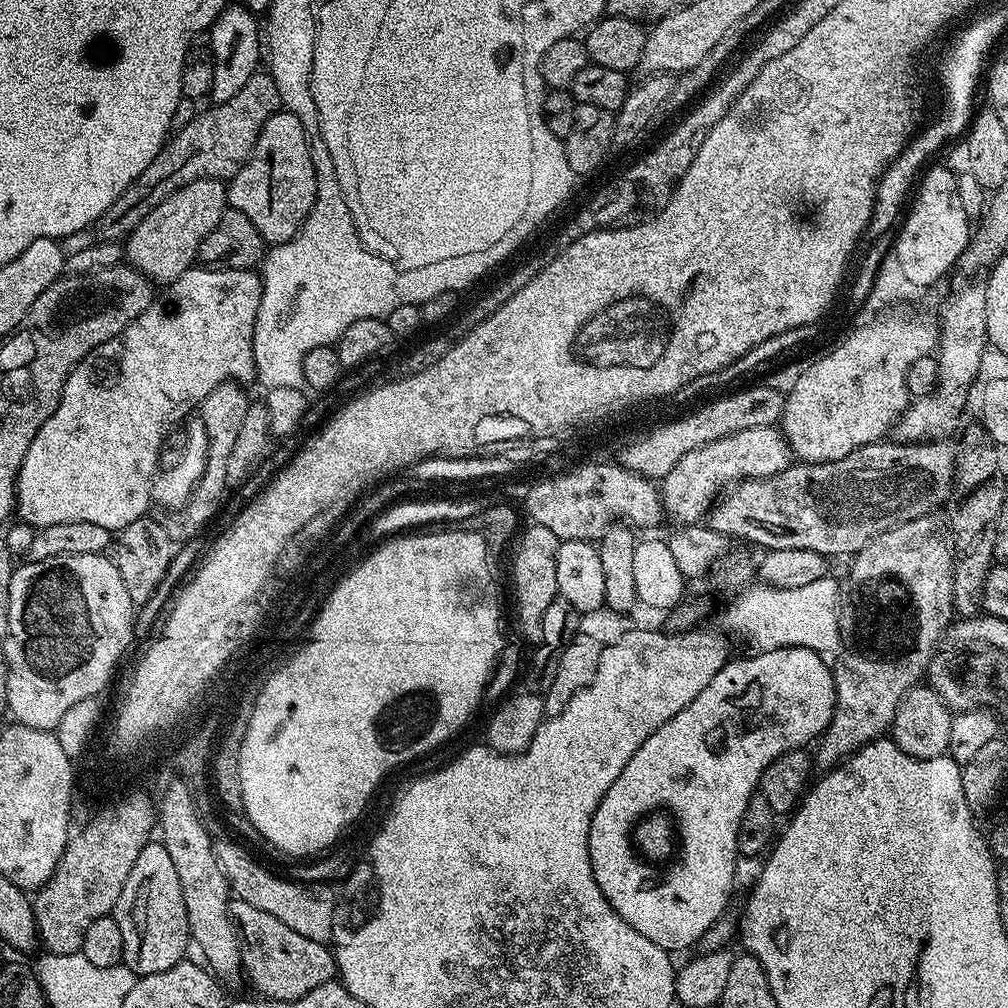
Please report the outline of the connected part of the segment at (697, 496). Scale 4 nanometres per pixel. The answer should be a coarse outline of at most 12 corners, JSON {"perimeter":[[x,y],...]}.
{"perimeter":[[779,427],[683,454],[659,481],[673,525],[700,524],[733,482],[793,463]]}

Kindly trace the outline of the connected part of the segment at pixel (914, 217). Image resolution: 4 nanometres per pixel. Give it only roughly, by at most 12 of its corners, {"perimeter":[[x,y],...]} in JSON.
{"perimeter":[[957,173],[919,177],[894,262],[913,289],[942,279],[970,243]]}

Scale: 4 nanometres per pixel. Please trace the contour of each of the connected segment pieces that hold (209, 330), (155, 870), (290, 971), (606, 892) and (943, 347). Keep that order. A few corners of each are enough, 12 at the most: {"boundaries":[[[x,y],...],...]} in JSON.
{"boundaries":[[[193,266],[68,376],[15,515],[115,533],[256,374],[262,276]],[[164,844],[138,854],[114,915],[122,963],[162,974],[190,948]],[[233,899],[244,975],[300,1000],[337,975],[328,944]],[[814,650],[729,659],[606,790],[602,894],[670,954],[727,913],[774,758],[823,736]],[[960,284],[938,319],[935,394],[909,403],[900,442],[951,437],[988,344],[986,290]]]}

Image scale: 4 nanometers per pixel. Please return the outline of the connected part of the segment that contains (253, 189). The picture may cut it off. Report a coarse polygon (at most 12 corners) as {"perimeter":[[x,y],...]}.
{"perimeter":[[268,117],[227,181],[265,245],[290,242],[316,197],[302,122]]}

